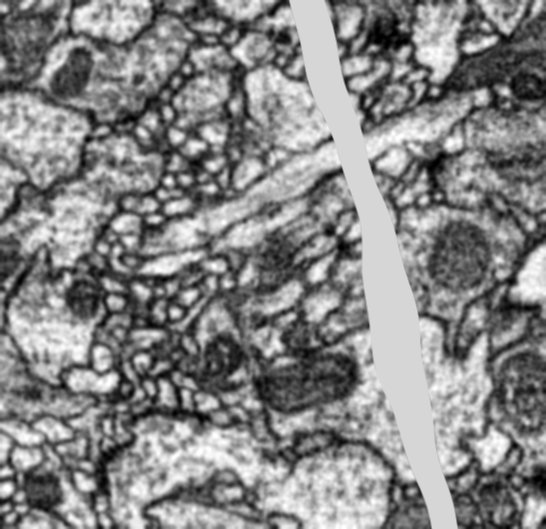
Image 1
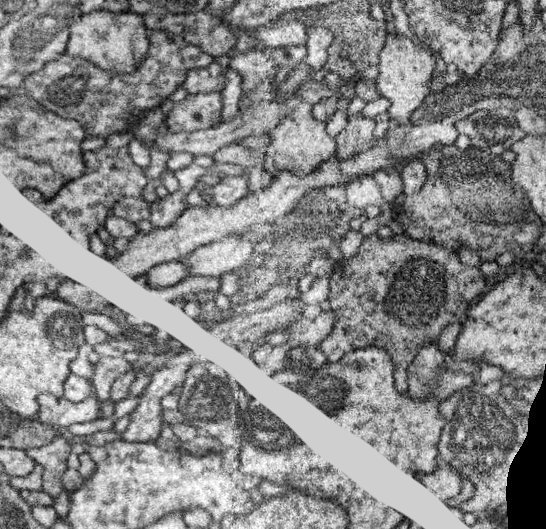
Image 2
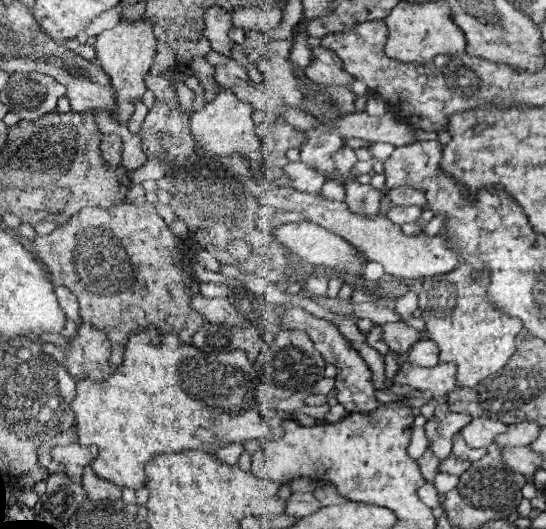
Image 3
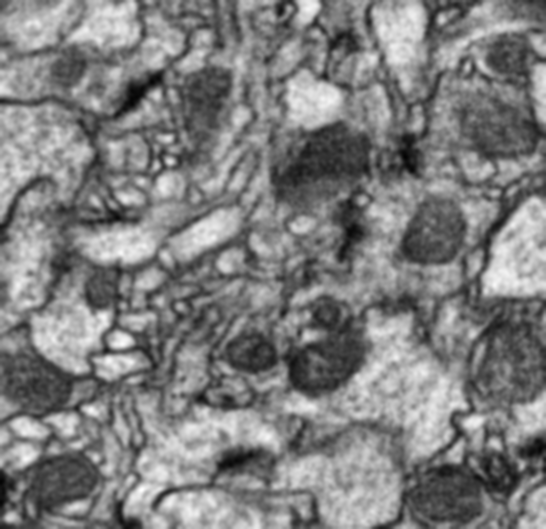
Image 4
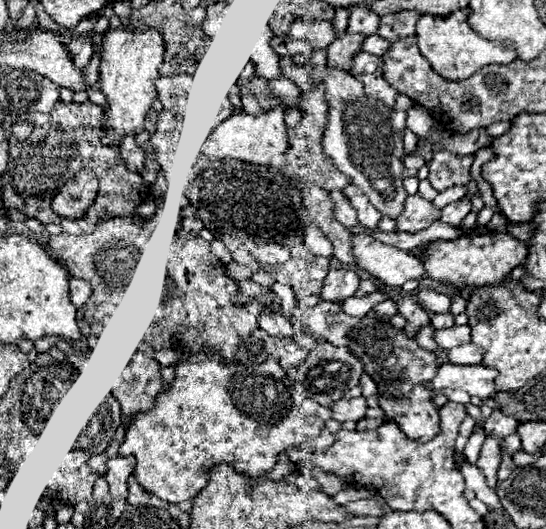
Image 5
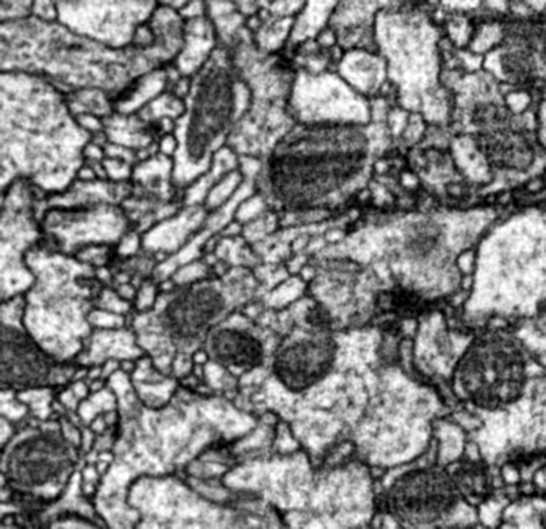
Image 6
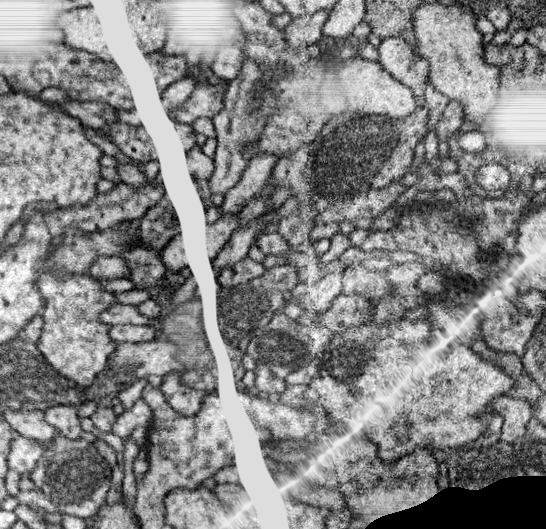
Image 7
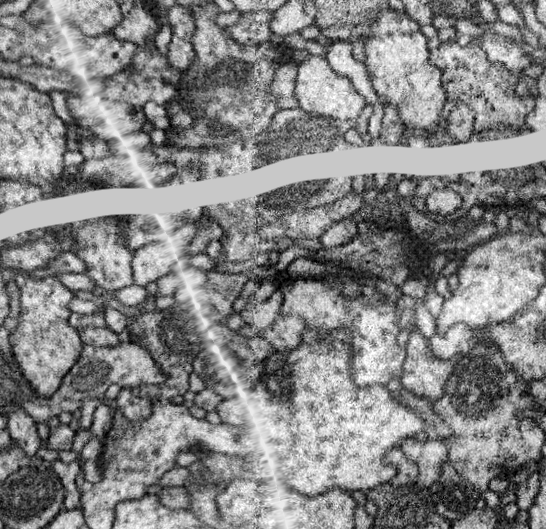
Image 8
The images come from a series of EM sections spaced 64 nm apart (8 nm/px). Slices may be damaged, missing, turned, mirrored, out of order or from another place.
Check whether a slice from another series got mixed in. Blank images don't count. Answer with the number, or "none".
none

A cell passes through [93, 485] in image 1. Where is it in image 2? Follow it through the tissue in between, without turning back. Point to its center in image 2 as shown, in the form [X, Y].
[46, 516]

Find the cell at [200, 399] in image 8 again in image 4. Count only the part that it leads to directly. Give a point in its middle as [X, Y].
[238, 384]

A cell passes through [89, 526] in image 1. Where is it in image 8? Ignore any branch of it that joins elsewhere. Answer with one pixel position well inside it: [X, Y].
[30, 501]

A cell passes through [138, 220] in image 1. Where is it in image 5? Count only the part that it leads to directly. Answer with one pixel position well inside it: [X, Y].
[453, 213]

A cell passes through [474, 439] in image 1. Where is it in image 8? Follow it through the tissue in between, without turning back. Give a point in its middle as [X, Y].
[430, 455]

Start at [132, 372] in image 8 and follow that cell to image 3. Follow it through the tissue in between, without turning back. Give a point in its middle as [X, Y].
[442, 378]

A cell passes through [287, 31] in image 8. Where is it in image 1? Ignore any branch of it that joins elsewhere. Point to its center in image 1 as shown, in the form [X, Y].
[349, 16]

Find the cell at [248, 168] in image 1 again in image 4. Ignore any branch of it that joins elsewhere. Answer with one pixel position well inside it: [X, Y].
[219, 175]

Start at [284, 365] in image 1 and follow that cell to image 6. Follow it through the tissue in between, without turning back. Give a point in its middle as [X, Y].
[329, 386]

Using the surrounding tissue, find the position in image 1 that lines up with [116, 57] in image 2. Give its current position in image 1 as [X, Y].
[117, 45]

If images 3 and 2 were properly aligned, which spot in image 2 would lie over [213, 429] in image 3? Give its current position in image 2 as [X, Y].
[282, 473]

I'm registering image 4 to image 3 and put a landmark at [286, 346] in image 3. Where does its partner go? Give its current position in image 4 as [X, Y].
[258, 324]

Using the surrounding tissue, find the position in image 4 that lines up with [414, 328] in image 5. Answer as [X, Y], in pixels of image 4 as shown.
[164, 311]

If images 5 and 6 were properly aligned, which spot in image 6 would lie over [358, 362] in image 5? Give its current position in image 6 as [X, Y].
[206, 329]

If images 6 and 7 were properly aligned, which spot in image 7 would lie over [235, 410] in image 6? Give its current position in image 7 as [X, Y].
[288, 408]

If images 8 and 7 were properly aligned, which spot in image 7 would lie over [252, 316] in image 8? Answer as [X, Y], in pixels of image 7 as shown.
[308, 305]

